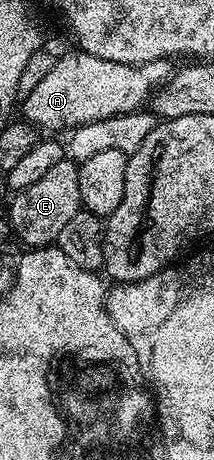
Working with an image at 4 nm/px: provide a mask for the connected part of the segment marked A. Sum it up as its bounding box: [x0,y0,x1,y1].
[24,53,170,131]

